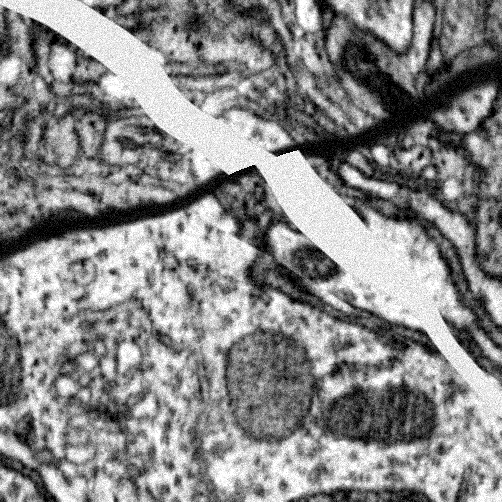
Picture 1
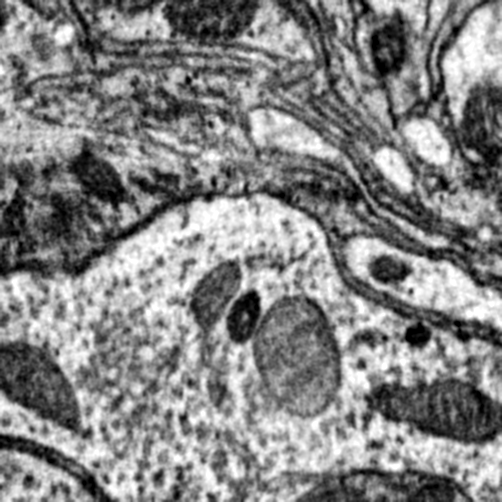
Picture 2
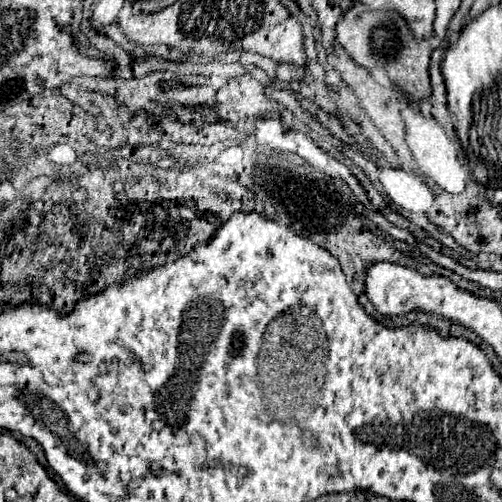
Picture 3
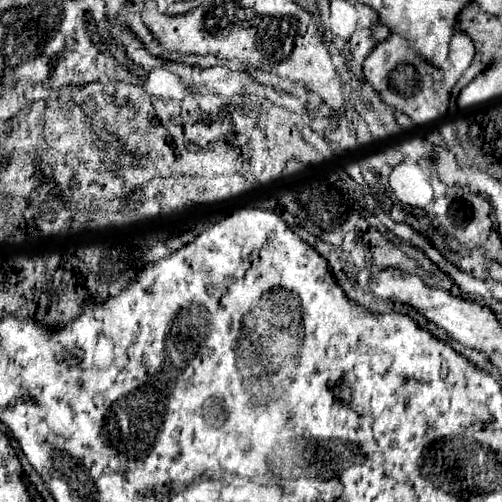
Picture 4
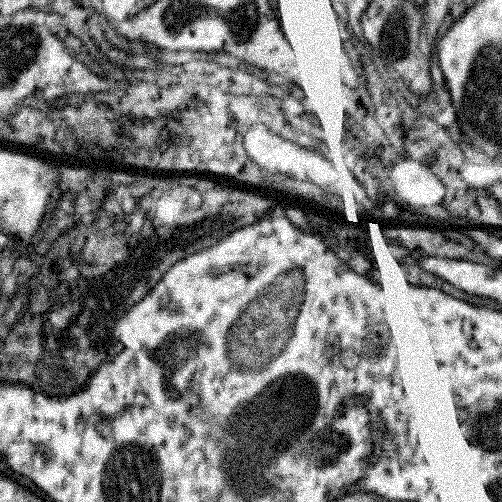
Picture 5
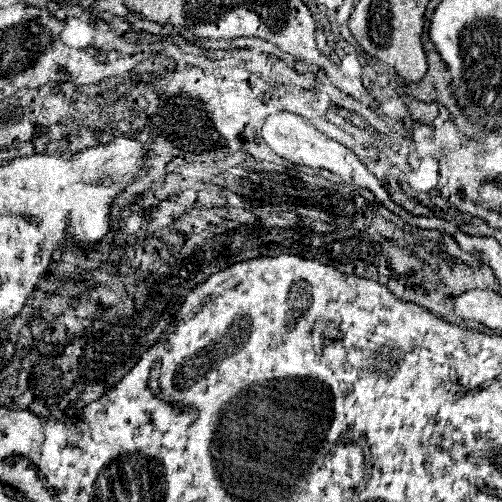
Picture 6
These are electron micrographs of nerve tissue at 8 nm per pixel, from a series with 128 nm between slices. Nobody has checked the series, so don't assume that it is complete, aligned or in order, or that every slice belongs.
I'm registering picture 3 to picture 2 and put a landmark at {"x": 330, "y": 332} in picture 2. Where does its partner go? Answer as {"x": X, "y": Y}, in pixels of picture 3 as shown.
{"x": 331, "y": 356}

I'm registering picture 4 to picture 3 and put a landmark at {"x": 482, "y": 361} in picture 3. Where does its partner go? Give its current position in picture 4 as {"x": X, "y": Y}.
{"x": 473, "y": 379}

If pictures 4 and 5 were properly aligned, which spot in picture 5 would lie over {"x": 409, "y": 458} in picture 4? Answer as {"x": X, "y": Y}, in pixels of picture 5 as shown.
{"x": 411, "y": 430}

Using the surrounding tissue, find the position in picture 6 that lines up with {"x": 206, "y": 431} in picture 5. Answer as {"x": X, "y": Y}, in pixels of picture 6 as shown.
{"x": 221, "y": 409}

